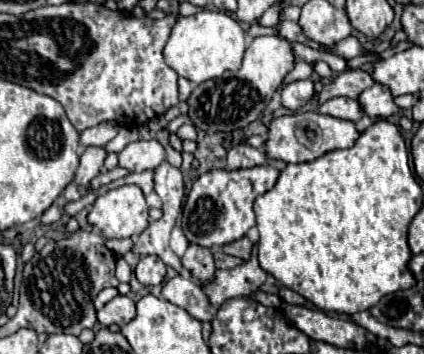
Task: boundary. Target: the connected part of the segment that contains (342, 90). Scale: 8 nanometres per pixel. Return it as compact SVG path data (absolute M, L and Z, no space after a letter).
M346 69L340 75L336 75L330 83L324 85L320 93L320 103L332 99L332 97L352 97L356 99L364 89L372 87L376 81L372 75L364 69Z

